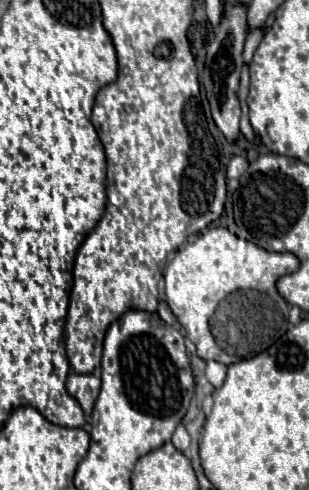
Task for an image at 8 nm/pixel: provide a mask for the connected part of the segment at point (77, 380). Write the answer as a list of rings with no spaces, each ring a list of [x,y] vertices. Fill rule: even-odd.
[[[70,372],[68,380],[66,380],[66,388],[68,388],[70,396],[74,396],[80,402],[84,414],[90,416],[94,400],[100,392],[100,378],[94,374],[76,374],[76,372],[72,374]]]

